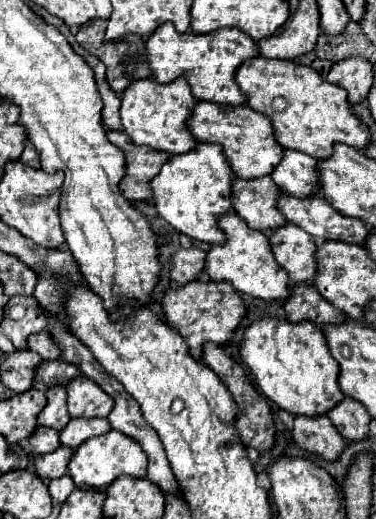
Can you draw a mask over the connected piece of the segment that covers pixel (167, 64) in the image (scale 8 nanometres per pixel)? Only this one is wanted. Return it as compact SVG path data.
M165 22L147 38L145 46L147 46L147 62L157 82L171 82L183 76L197 100L229 104L229 106L239 106L245 102L245 96L235 84L233 76L241 62L257 56L257 46L255 40L251 40L241 30L221 28L213 34L193 34L193 32L179 34L171 22Z

